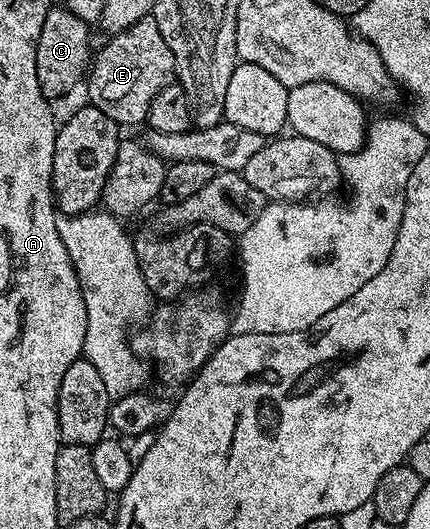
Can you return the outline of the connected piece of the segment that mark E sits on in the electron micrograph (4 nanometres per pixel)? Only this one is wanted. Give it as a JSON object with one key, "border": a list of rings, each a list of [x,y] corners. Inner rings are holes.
{"border":[[[153,16],[132,23],[132,27],[113,34],[109,40],[110,42],[99,53],[97,50],[88,69],[88,80],[85,85],[87,84],[86,93],[90,96],[87,97],[89,104],[104,111],[104,115],[108,115],[116,122],[121,122],[125,113],[138,121],[145,122],[150,112],[152,99],[156,99],[156,95],[160,95],[160,91],[164,91],[164,87],[168,87],[175,80],[176,68],[172,51],[168,43],[164,43],[164,35],[160,35],[160,27],[156,27]]]}

